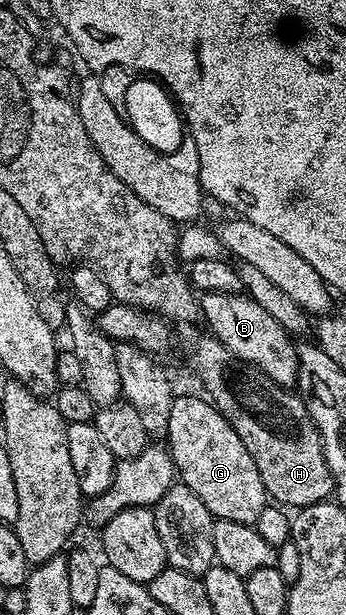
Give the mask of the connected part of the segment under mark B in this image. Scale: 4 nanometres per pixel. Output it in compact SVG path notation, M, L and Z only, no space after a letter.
M205 293L199 299L199 311L209 322L208 334L219 340L242 363L250 364L280 387L292 388L297 381L295 343L283 325L271 317L245 293Z

